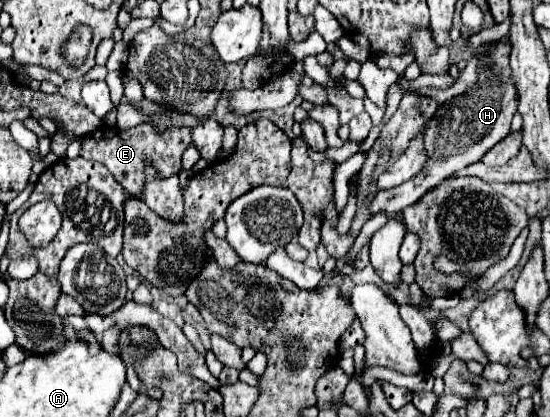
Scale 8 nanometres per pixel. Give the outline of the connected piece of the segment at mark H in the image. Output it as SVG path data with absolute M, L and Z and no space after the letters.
M500 38L476 48L474 56L484 56L484 64L478 66L478 84L474 84L474 88L468 90L462 98L456 96L448 100L448 104L440 104L436 108L436 112L424 126L424 148L428 156L426 166L408 182L378 192L368 208L370 218L378 212L384 212L388 218L392 218L402 208L416 204L416 200L420 200L428 190L454 176L462 168L478 162L494 144L508 136L510 122L516 112L516 86L512 84L512 70L508 64L510 50L512 46L508 44L508 38Z

